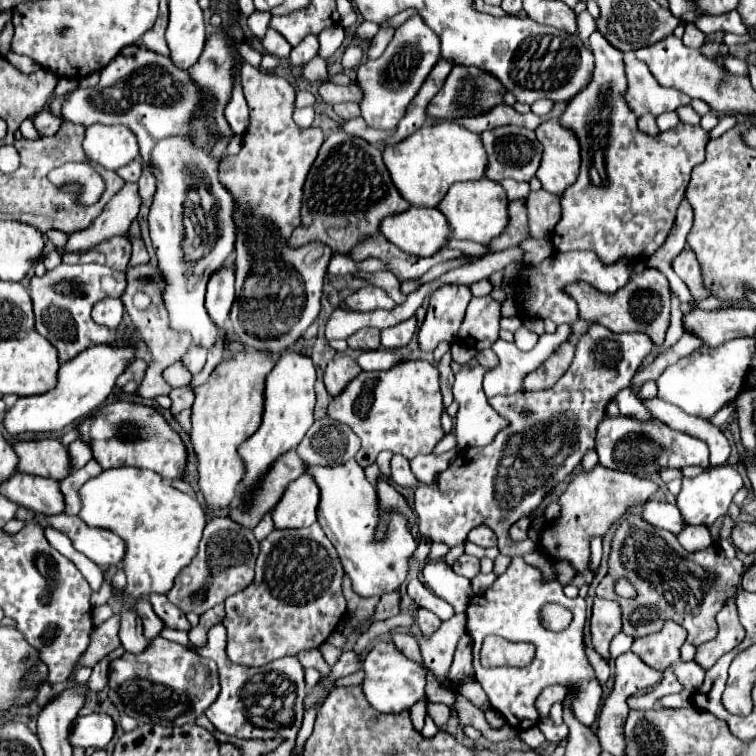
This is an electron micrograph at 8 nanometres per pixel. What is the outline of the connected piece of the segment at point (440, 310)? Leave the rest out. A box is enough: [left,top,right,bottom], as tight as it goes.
[417,285,471,351]

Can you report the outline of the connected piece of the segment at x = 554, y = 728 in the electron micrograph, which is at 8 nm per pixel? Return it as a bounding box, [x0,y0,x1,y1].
[539,717,567,745]

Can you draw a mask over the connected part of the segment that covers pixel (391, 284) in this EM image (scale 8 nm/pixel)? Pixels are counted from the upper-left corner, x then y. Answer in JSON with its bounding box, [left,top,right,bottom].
[357,271,405,303]

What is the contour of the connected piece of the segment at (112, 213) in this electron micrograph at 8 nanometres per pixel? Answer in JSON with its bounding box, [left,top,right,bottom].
[65,183,141,253]

